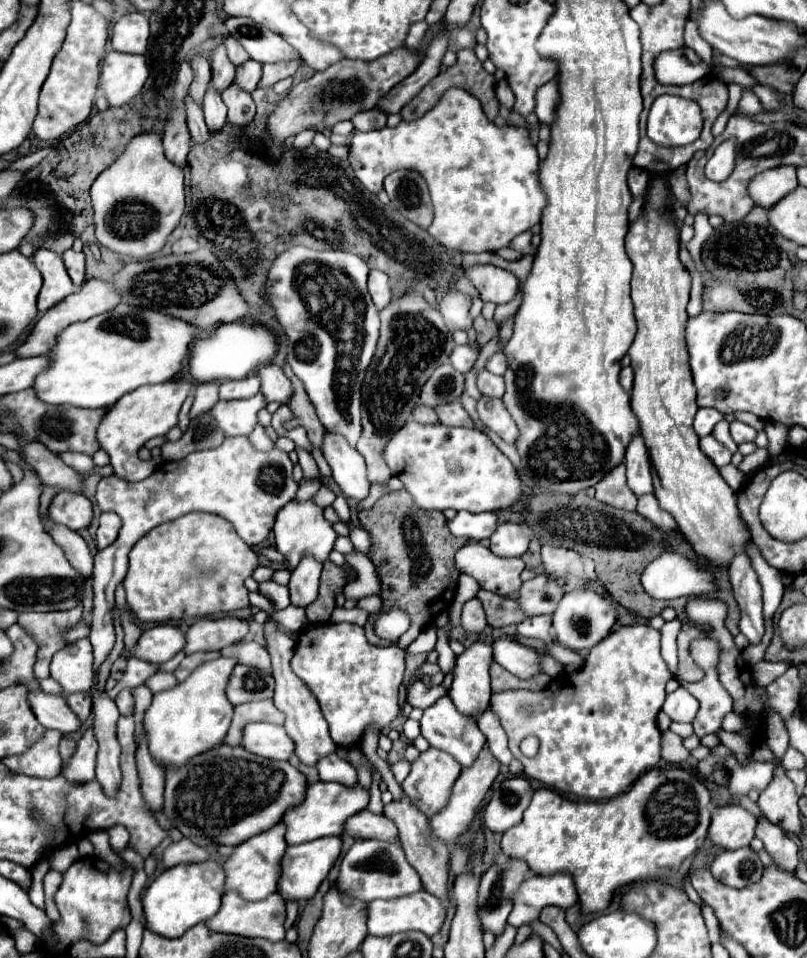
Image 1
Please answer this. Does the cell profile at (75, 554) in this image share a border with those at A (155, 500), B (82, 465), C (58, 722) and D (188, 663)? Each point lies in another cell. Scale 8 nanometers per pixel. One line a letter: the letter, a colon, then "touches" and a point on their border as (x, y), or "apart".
A: touches (93, 566)
B: apart
C: apart
D: apart

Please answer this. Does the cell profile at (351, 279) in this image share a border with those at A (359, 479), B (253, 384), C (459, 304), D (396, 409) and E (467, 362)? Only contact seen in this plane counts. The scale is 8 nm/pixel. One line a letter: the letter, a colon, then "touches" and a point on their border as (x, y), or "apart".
A: touches (343, 437)
B: apart
C: apart
D: touches (363, 380)
E: apart

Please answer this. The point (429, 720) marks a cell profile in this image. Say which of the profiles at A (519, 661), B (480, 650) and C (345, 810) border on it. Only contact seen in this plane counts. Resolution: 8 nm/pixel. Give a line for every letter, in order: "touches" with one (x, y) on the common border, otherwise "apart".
A: apart
B: touches (458, 710)
C: apart

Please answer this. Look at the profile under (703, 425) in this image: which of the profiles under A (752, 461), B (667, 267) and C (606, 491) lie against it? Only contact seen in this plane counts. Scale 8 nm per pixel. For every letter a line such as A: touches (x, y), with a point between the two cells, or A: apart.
A: apart
B: touches (693, 424)
C: apart

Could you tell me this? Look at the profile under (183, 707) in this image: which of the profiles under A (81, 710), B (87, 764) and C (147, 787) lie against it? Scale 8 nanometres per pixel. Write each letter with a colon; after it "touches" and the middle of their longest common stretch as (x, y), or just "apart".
A: apart
B: apart
C: touches (150, 753)

